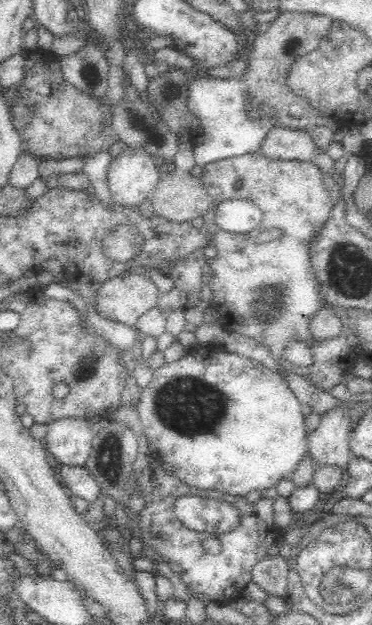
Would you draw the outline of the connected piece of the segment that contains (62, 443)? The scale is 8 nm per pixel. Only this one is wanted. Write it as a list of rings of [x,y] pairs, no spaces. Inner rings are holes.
[[[63,418],[63,420],[51,422],[47,426],[49,426],[49,432],[43,442],[45,442],[49,456],[67,466],[85,466],[91,456],[91,450],[93,450],[93,432],[91,432],[89,418],[85,418],[85,420],[83,418]]]

